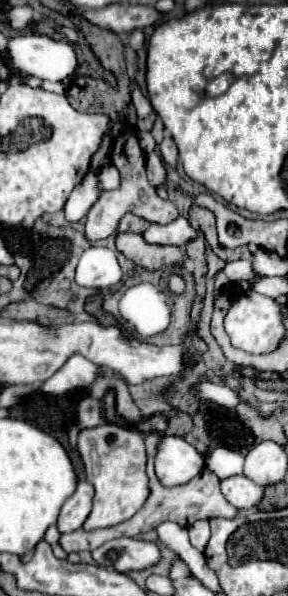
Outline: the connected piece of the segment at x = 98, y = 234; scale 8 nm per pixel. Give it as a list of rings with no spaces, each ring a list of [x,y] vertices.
[[[127,127],[119,137],[117,137],[117,143],[113,145],[111,149],[111,163],[121,169],[121,187],[115,189],[115,191],[103,191],[101,197],[97,199],[97,203],[91,207],[89,211],[89,219],[85,223],[85,235],[89,235],[89,241],[99,241],[99,239],[107,239],[115,229],[117,229],[117,223],[119,219],[125,215],[125,213],[133,213],[137,217],[143,217],[147,219],[149,223],[159,223],[159,225],[165,225],[165,223],[171,223],[179,217],[177,213],[177,207],[167,201],[167,199],[161,199],[157,195],[157,191],[147,183],[147,177],[145,177],[145,153],[143,149],[139,147],[139,141],[137,141],[137,135],[135,135],[135,129]]]

